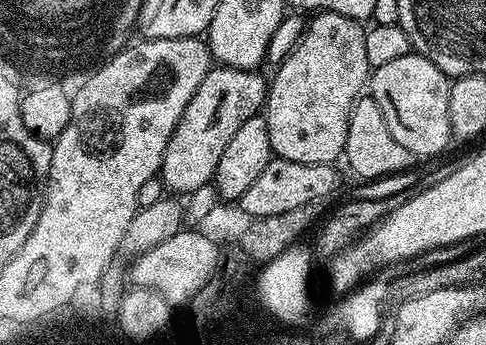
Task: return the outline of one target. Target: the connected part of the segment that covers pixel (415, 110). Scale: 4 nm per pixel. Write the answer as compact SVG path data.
M416 52L399 56L399 60L391 60L372 71L371 96L379 104L379 112L383 112L387 128L391 128L391 136L418 159L433 158L451 143L449 84L450 79L442 70Z

